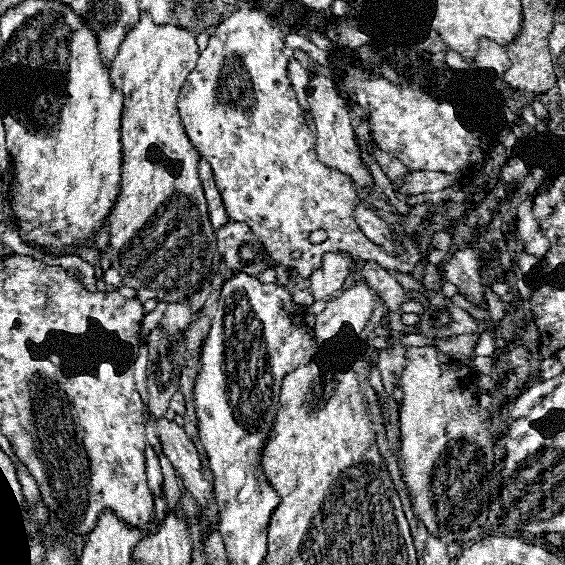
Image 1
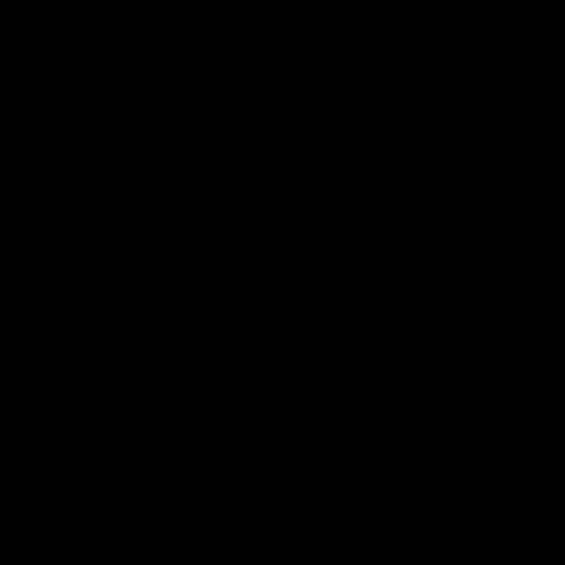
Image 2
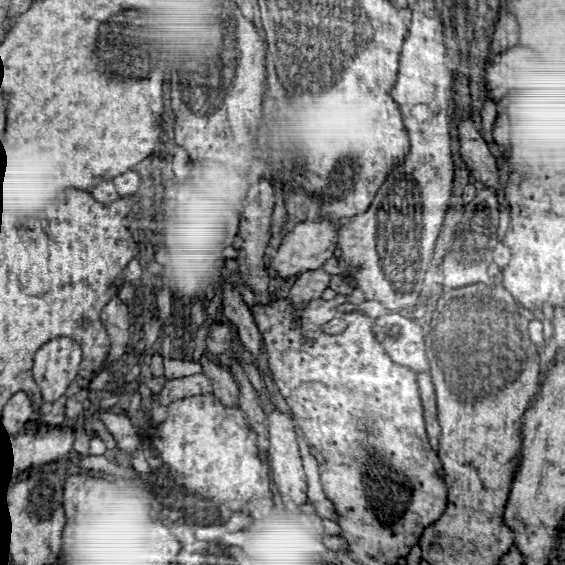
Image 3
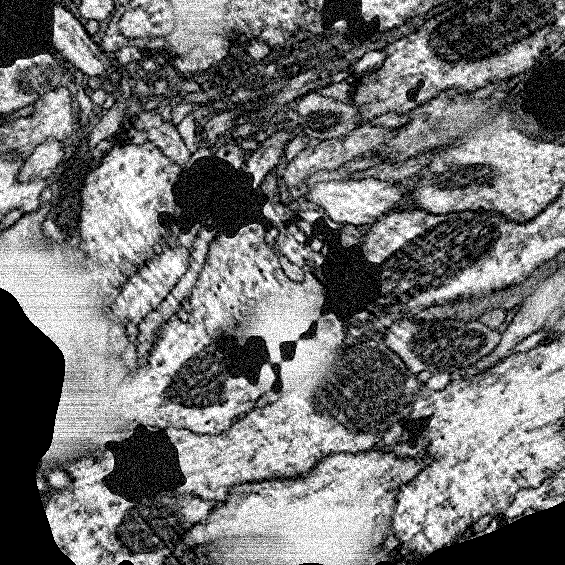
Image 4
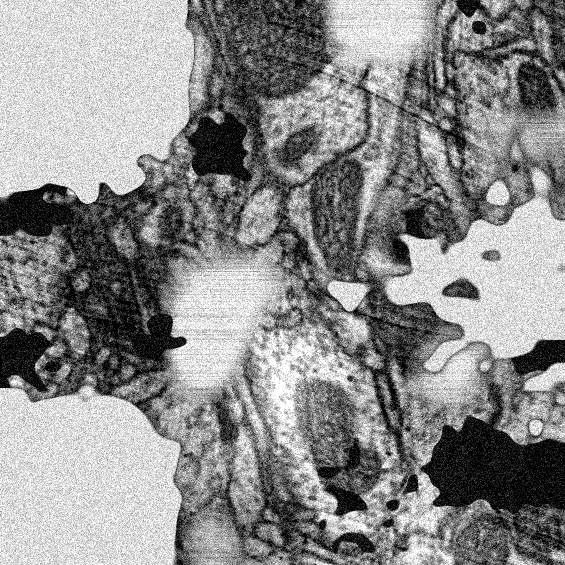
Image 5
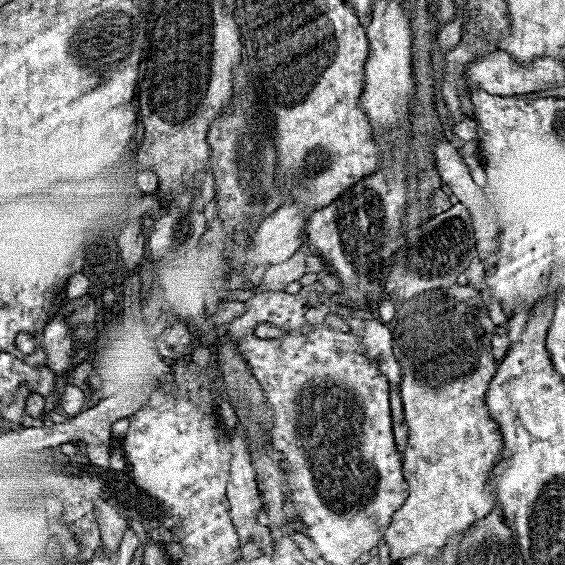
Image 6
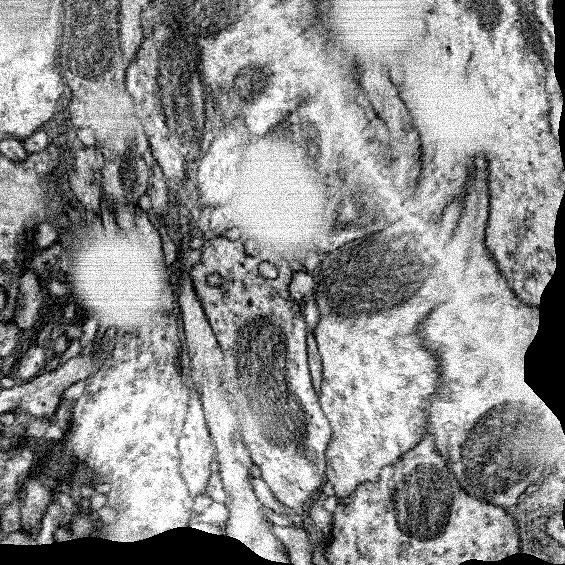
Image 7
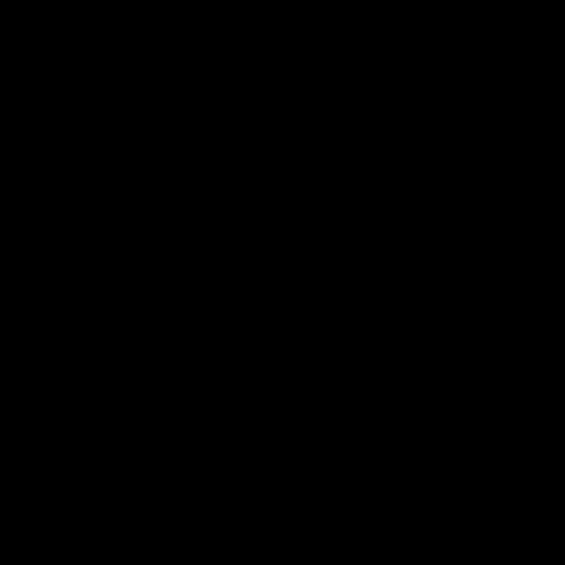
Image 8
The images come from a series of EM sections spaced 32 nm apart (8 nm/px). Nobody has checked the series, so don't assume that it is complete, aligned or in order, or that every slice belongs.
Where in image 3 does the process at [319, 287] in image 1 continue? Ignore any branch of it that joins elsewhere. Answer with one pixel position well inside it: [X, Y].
[311, 285]

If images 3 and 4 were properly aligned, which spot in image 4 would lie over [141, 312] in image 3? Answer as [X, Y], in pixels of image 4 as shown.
[225, 76]

